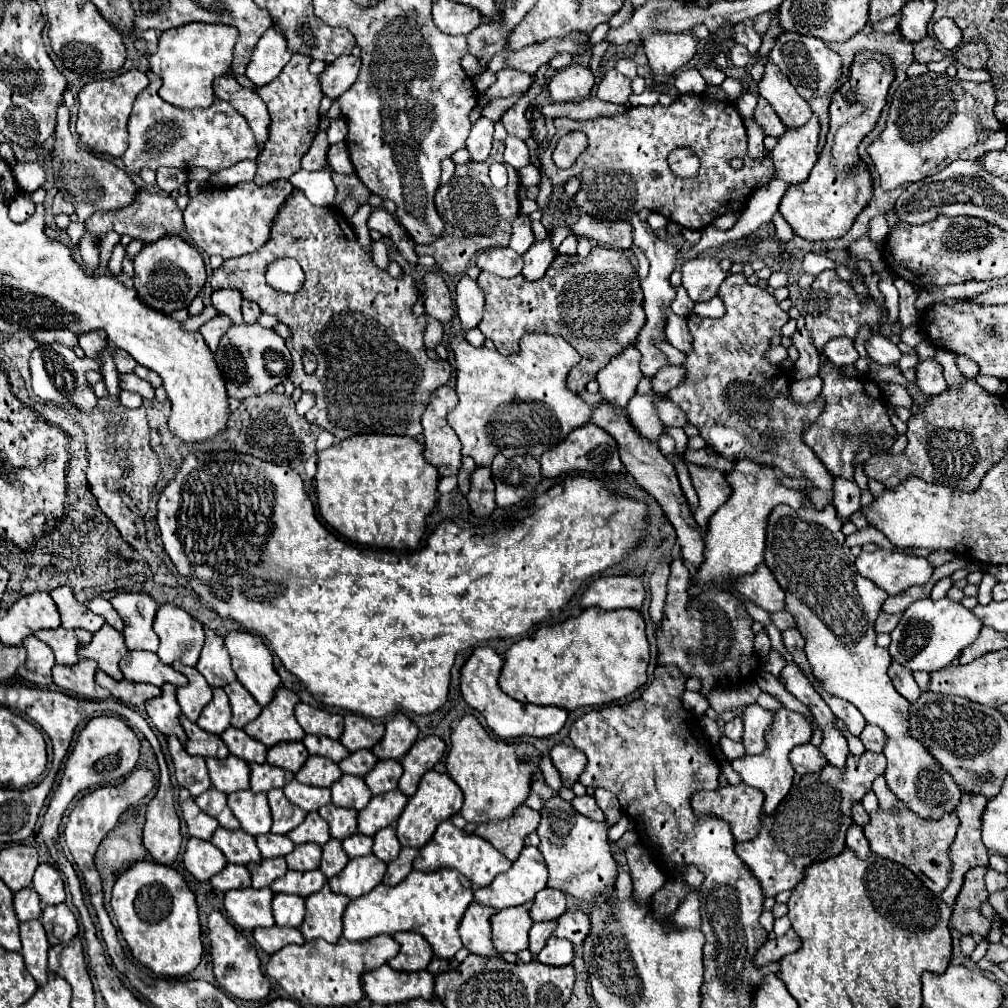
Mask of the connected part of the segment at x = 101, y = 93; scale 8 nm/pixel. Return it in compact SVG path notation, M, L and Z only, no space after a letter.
M130 70L114 78L104 78L86 84L80 94L80 110L76 120L76 132L80 142L90 148L96 154L110 154L110 156L122 156L128 146L128 132L126 122L132 112L132 104L138 98L138 94L148 84L148 78L140 70Z

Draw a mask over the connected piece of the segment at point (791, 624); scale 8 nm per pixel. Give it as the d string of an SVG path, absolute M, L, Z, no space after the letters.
M776 612L776 614L772 614L772 618L774 618L774 624L776 624L780 630L796 628L796 622L794 622L794 618L792 618L788 612Z

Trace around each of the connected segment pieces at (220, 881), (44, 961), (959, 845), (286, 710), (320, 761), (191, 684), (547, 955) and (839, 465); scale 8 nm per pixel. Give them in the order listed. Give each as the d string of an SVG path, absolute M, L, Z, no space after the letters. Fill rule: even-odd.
M226 864L222 872L210 878L210 884L220 892L226 892L230 888L246 888L250 886L250 872L242 864Z
M30 920L20 924L20 940L22 940L22 958L26 964L26 970L32 974L38 986L46 984L48 974L48 940L46 930L40 924L40 920Z
M962 794L962 800L958 804L958 818L960 818L960 826L958 826L958 834L956 834L956 840L952 842L950 846L950 882L948 886L940 892L940 898L946 902L946 904L954 904L960 888L962 888L962 880L964 880L964 874L970 870L970 868L976 868L976 866L988 866L988 850L986 846L982 844L982 814L984 814L984 808L986 808L986 798L984 796L972 796L972 794Z
M280 686L272 702L262 708L260 716L252 720L244 728L244 732L268 748L278 742L302 740L306 732L302 730L302 726L294 716L296 702L298 702L298 696L292 690Z
M308 756L308 762L294 774L294 778L302 784L310 786L330 786L342 776L336 762L330 762L330 758L322 756Z
M174 662L172 668L182 672L188 678L186 686L176 688L176 696L178 696L178 704L180 704L182 712L184 712L184 716L190 718L192 722L196 722L200 712L202 712L202 708L212 698L212 688L204 682L204 676L196 668L186 666L182 662Z
M550 936L542 952L536 956L536 960L548 966L564 966L564 964L570 964L572 958L574 958L574 944L558 936Z
M822 356L822 362L820 362L820 378L824 380L822 396L826 400L826 408L822 416L818 416L818 420L804 432L802 438L814 450L814 454L822 460L822 464L832 476L854 480L854 458L856 458L860 444L864 442L862 434L870 435L870 441L866 440L866 442L871 446L872 434L880 438L890 436L892 440L898 440L896 428L892 426L886 414L886 400L884 400L882 390L870 378L846 378L840 374L838 366L826 360L826 356ZM840 432L850 434L850 438L844 440Z

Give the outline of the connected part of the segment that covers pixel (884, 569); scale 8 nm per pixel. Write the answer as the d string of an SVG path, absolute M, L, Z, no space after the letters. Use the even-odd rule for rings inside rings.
M888 550L862 552L856 558L856 568L864 578L872 580L888 596L902 594L914 584L928 582L934 570L926 558L906 556Z

